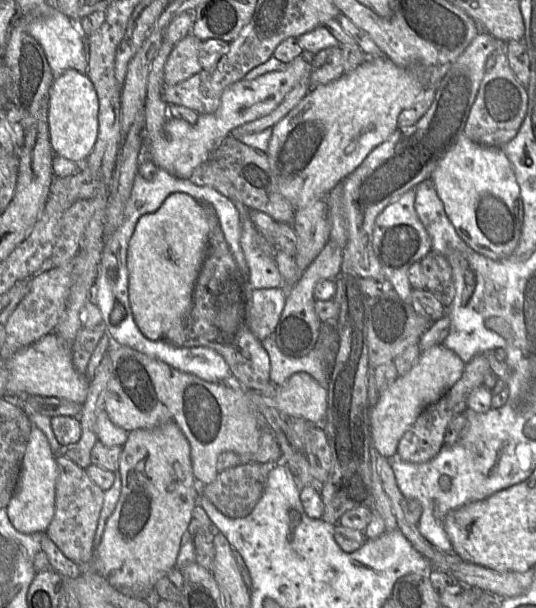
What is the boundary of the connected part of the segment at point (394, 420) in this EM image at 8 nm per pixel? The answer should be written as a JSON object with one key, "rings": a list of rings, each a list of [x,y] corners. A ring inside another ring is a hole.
{"rings":[[[436,344],[422,351],[419,360],[412,369],[407,374],[398,376],[390,386],[381,392],[376,405],[370,410],[371,438],[376,451],[386,458],[394,456],[403,434],[425,408],[438,401],[461,378],[465,366],[466,363],[454,351],[443,344]]]}

